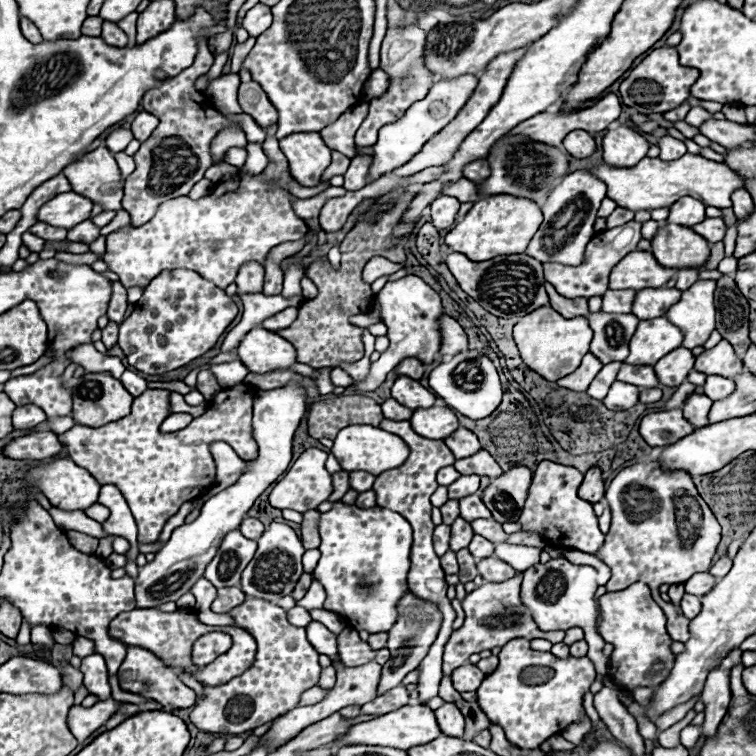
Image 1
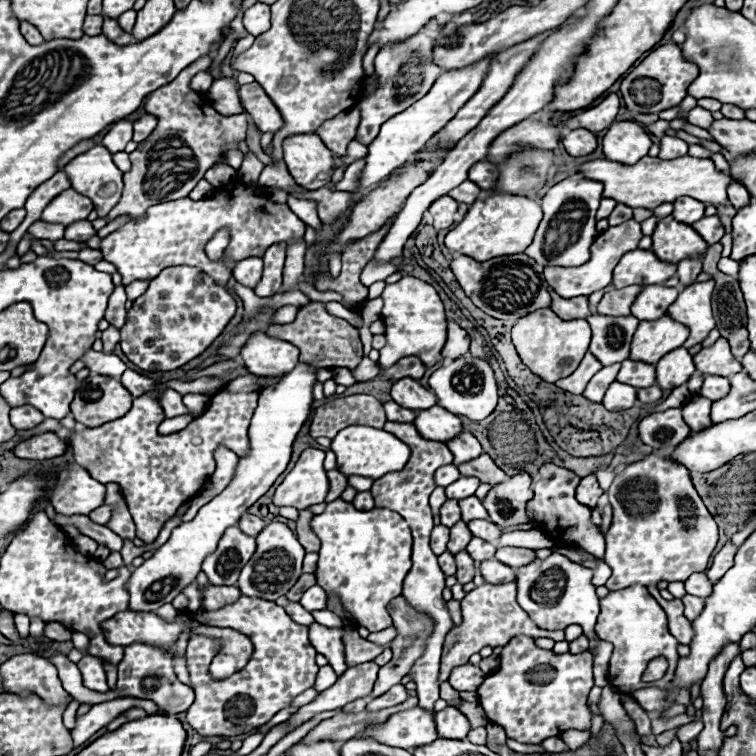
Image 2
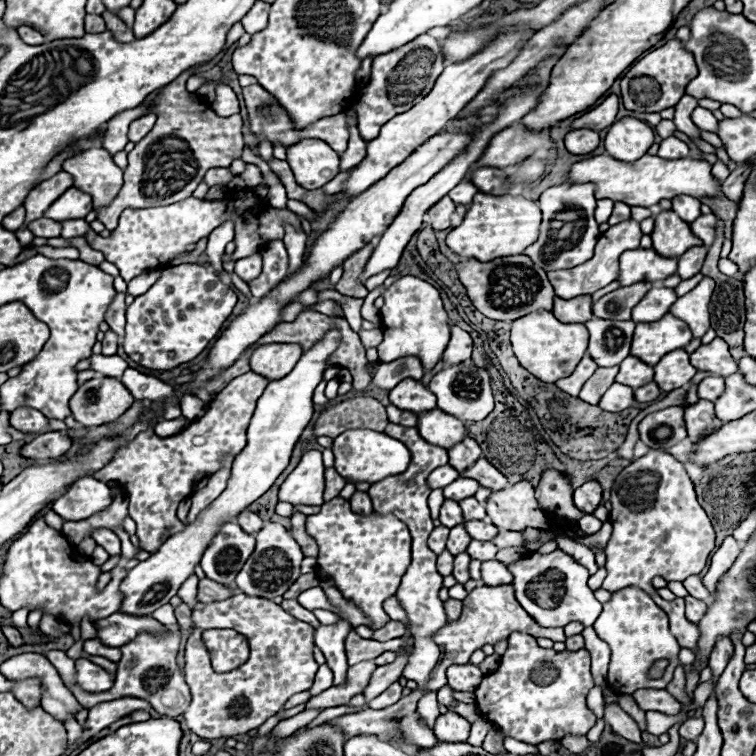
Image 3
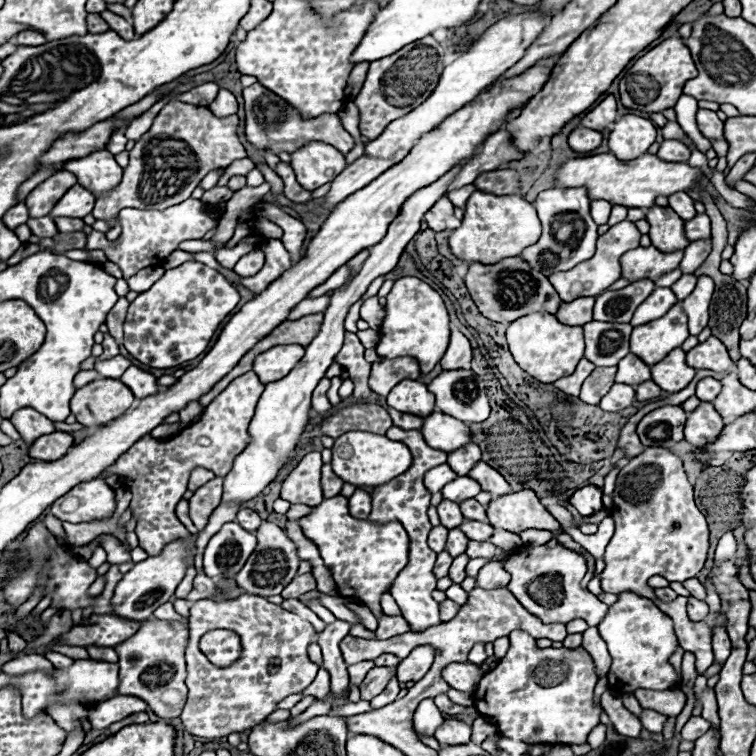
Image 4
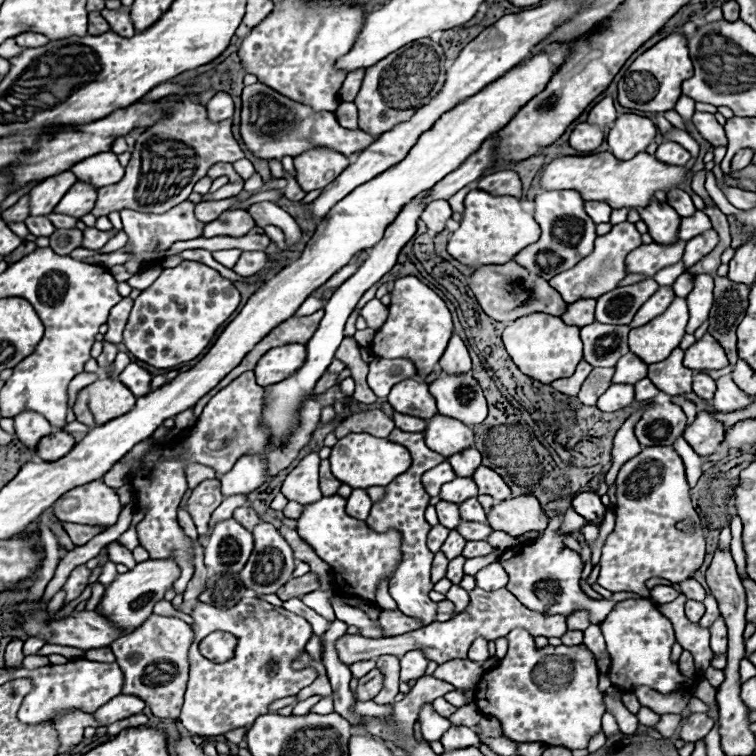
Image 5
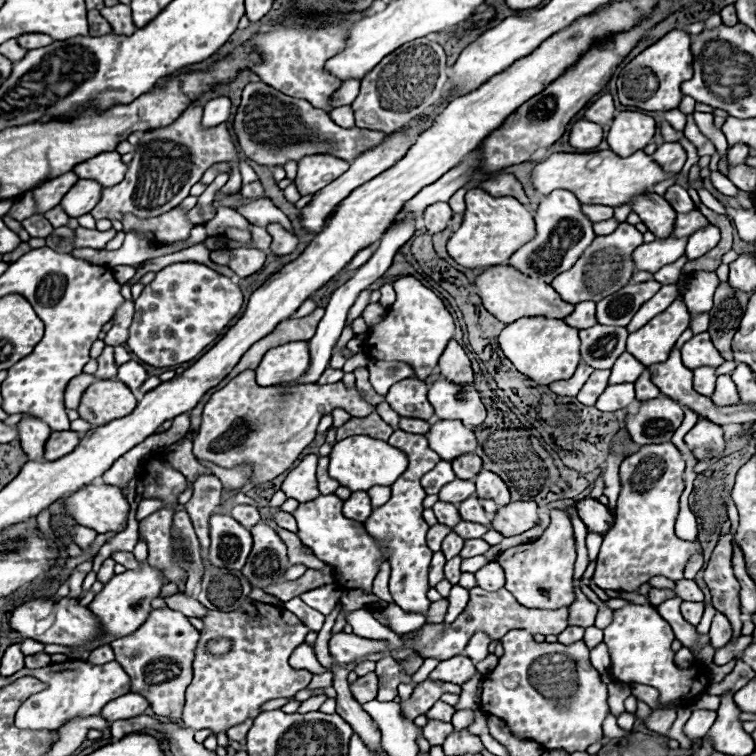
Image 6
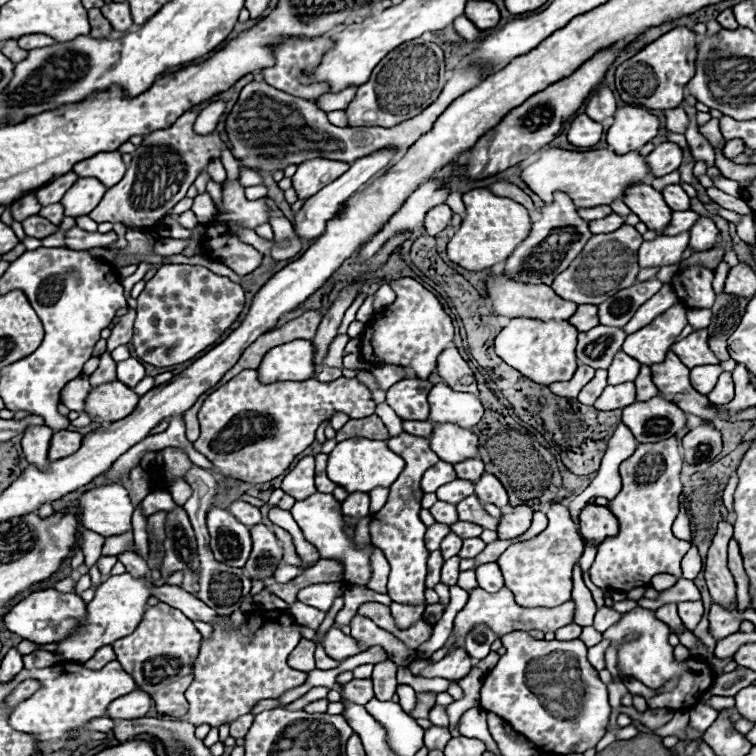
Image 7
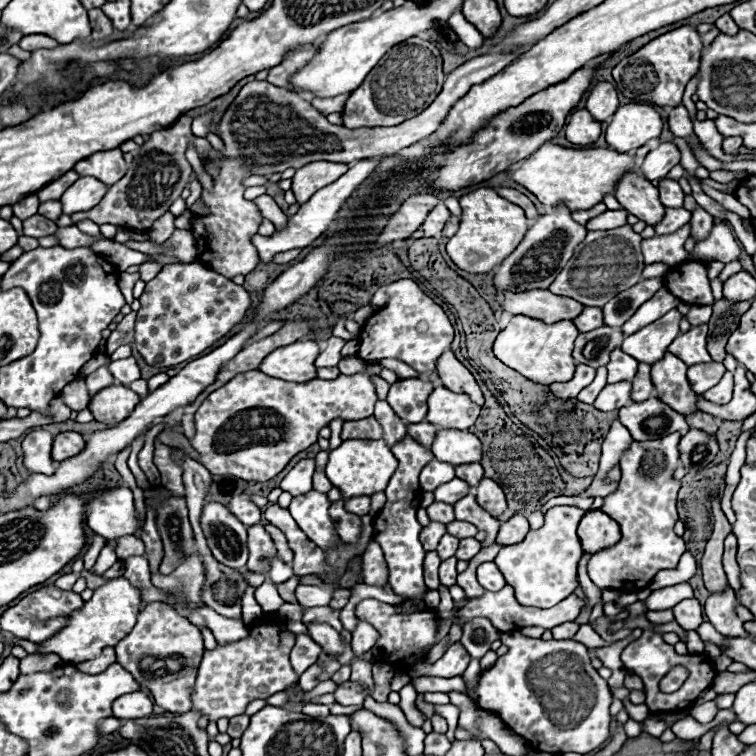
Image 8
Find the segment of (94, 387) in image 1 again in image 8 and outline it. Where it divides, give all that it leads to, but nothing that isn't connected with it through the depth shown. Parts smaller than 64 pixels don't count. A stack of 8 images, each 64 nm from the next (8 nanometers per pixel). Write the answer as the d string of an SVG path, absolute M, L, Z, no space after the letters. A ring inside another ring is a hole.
M112 384L102 388L100 392L96 392L90 398L90 412L94 414L94 420L104 422L104 424L118 424L122 422L126 416L130 416L130 412L136 408L140 396L136 392L132 392L130 388L122 386L122 384Z

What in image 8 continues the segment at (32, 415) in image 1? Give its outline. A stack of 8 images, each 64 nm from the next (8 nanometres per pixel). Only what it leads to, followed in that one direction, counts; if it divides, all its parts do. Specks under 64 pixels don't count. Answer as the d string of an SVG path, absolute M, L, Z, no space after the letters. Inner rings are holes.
M32 430L24 442L22 442L22 450L24 450L24 466L30 472L38 472L38 474L54 474L56 466L54 460L50 456L52 450L52 434L48 430Z

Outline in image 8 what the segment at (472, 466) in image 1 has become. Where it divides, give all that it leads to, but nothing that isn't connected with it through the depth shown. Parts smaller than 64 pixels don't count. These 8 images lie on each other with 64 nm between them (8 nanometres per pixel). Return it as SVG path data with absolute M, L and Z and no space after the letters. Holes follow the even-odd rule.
M482 478L480 484L476 486L476 500L488 512L502 512L502 510L506 510L506 496L504 496L502 488L490 478Z

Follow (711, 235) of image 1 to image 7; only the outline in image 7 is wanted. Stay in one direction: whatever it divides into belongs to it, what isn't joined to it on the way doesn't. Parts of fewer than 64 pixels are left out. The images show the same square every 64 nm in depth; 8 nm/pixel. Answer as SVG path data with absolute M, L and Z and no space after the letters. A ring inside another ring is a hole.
M686 210L686 212L672 212L672 220L668 224L668 228L664 230L668 236L676 236L676 234L682 234L682 232L688 232L696 222L698 222L698 214L692 212L692 210Z

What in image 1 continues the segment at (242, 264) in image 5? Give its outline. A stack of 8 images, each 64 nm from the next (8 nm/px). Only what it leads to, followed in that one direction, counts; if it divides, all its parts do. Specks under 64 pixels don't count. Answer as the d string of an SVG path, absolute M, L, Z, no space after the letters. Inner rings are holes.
M246 262L236 276L238 294L260 294L264 290L264 272L258 262Z

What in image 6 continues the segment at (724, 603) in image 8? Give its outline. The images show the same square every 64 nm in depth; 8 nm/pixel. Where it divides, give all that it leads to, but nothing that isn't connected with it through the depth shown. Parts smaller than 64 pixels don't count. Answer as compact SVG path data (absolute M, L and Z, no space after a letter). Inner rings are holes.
M720 612L714 616L712 620L712 628L710 628L710 646L712 648L722 648L730 642L730 622L726 620L726 616L722 616Z

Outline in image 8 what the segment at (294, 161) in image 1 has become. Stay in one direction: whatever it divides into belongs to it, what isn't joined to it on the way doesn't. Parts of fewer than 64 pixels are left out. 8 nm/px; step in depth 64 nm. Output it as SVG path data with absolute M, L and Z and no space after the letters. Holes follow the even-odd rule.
M326 160L310 162L310 164L302 166L302 168L298 168L294 178L292 178L292 190L294 190L296 200L300 204L304 204L318 188L324 188L326 184L332 184L346 170L348 170L346 164L326 162Z

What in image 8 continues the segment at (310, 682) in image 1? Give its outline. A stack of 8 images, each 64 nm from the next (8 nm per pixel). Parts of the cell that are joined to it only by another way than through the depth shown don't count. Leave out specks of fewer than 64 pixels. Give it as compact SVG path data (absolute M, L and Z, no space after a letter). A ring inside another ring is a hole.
M264 614L254 620L254 626L248 626L248 630L250 634L242 640L218 644L214 650L204 650L190 698L192 710L200 716L206 716L210 722L240 716L246 712L252 700L270 698L276 692L284 692L288 686L298 684L300 680L288 662L288 654L296 644L296 636L288 630L286 622Z

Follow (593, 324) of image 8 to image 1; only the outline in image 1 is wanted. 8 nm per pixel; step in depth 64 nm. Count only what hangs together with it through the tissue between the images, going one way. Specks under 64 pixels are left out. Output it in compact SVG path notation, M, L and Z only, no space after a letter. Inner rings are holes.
M544 282L544 288L550 296L550 306L560 312L562 316L586 316L588 314L588 300L586 298L564 298L560 296L550 282Z

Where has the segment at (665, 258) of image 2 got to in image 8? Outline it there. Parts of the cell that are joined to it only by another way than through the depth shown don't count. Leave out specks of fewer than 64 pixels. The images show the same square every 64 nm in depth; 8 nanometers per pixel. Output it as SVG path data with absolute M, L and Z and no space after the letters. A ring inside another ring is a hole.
M626 176L626 180L622 180L614 196L630 214L638 216L648 226L656 226L658 222L662 222L666 208L660 202L658 188L652 186L652 182L648 182L644 176Z

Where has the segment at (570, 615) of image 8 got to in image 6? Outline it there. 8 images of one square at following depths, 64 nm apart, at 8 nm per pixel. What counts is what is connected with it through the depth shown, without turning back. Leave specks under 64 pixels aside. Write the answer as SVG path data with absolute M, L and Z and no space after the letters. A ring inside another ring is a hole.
M472 588L470 590L470 602L464 608L464 612L448 626L444 624L424 624L414 636L401 636L402 644L412 648L424 658L438 658L438 660L448 660L452 656L460 656L466 650L466 644L476 632L486 632L492 640L500 640L506 632L522 628L528 630L530 634L560 634L568 626L568 608L560 608L554 612L546 610L534 610L534 608L524 608L514 600L514 596L506 590L500 588L496 592L486 592L482 588Z

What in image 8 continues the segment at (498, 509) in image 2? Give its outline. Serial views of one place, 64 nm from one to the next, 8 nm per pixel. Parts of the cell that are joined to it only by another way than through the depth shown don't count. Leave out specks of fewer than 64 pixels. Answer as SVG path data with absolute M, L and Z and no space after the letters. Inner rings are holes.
M514 514L506 522L502 522L500 532L496 536L496 542L506 546L506 544L518 544L518 540L524 540L528 534L528 518L524 514Z

